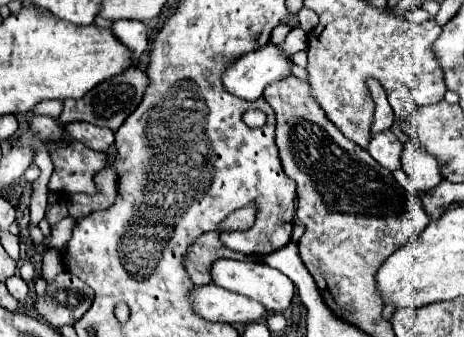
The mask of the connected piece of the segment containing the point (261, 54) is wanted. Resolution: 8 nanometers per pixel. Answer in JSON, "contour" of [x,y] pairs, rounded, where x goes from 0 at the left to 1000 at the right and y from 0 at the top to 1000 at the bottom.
{"contour":[[[580,125],[575,136],[519,166],[481,220],[481,255],[489,273],[550,297],[567,279],[567,261],[584,243],[627,226],[631,172],[606,154],[601,131]]]}

